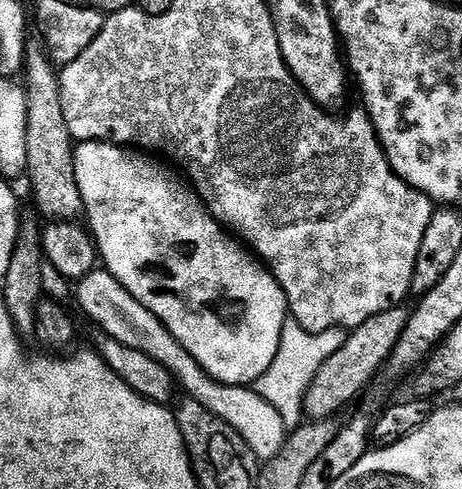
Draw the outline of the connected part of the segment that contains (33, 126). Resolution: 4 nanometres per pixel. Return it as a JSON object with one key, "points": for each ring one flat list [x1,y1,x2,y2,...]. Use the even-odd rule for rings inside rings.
{"points":[[39,46,25,49,25,67,23,75,26,76,24,89,27,98,27,136,26,152,27,166,26,178,29,178,32,192,36,200,35,209,41,217,60,222,74,222,84,212,84,200,81,198,80,187,77,186,76,160,74,141,65,124,60,96,59,75,55,65,52,64,48,54]]}

